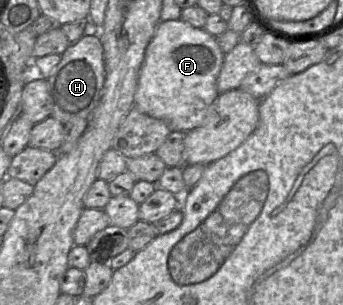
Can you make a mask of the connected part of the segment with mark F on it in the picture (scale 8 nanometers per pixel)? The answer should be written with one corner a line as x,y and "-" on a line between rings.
181,19
160,21
145,49
134,94
134,106
148,116
164,121
171,131
187,132
201,126
209,107
219,95
217,79
224,56
215,36
205,29
195,28

